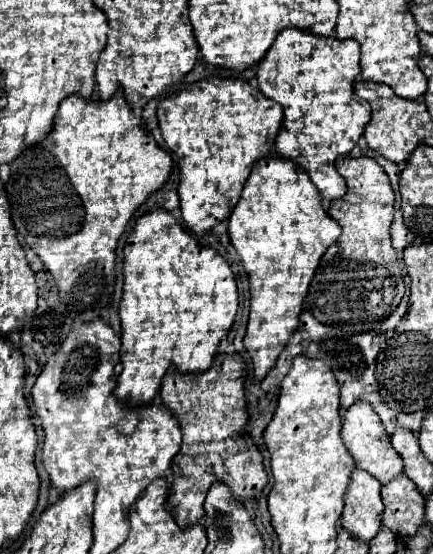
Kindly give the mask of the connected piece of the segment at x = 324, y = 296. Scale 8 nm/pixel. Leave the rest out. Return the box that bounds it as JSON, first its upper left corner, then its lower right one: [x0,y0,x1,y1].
[305,157,405,333]

